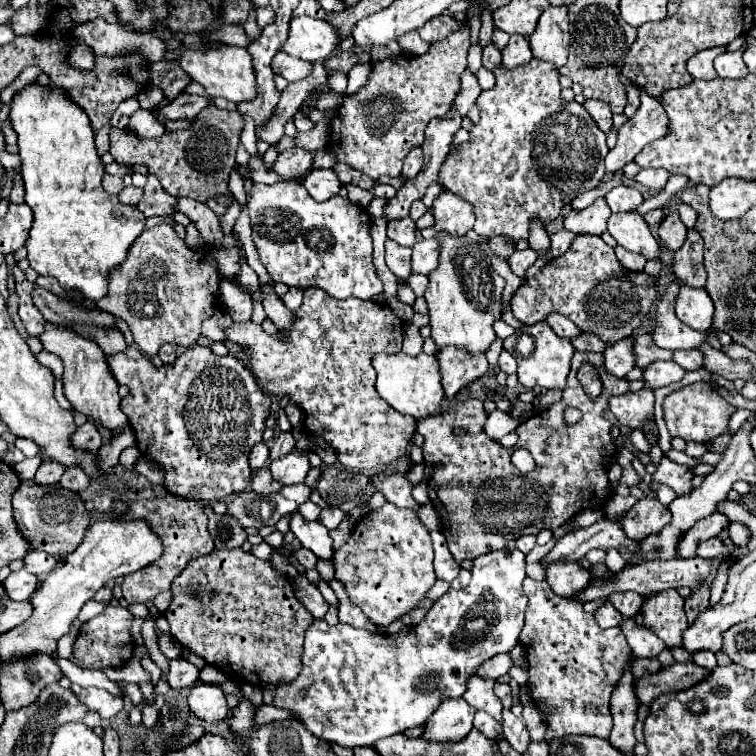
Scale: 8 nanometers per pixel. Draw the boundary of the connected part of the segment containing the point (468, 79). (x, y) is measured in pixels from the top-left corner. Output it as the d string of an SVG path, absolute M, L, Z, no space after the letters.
M464 70L462 78L460 78L460 92L458 92L456 100L454 100L454 108L460 112L460 116L468 114L468 110L474 106L480 92L482 92L482 88L478 86L476 78L468 70Z

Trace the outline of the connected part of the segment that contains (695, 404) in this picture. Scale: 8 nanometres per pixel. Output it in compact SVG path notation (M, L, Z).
M694 382L682 390L672 392L664 400L664 420L668 424L670 436L680 436L686 442L708 444L716 436L728 432L728 420L736 412L732 404L728 404L720 394L716 394L706 382Z

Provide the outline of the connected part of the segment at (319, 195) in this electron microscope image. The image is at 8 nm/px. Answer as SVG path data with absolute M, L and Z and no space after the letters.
M314 170L314 172L310 172L310 176L306 176L304 186L314 200L324 202L324 200L336 196L342 184L340 184L338 176L334 174L334 170Z

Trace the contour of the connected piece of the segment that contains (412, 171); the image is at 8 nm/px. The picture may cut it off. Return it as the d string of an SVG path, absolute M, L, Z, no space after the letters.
M412 148L412 152L408 152L408 156L406 156L406 160L404 160L404 170L402 170L402 174L404 174L406 178L414 178L414 176L420 172L420 168L422 168L422 158L424 158L422 148Z

